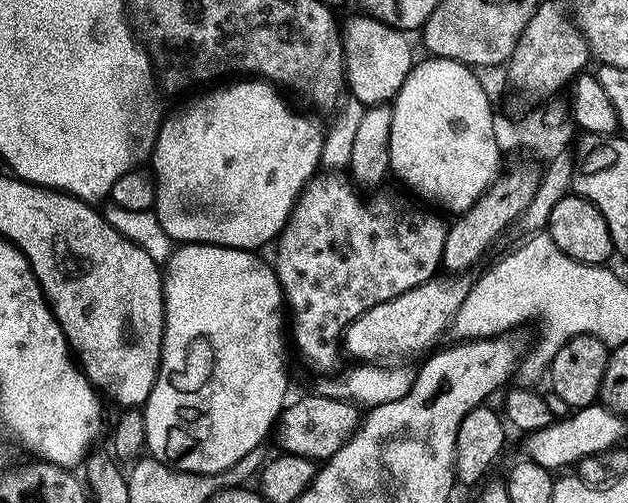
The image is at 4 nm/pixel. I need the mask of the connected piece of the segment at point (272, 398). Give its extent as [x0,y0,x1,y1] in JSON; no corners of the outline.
[141,243,287,474]

